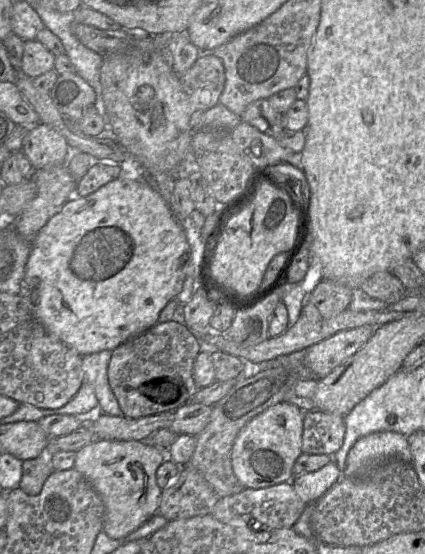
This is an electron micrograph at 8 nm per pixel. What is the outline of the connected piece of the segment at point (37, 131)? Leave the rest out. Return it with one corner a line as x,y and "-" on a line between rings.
39,122
23,139
22,152
34,169
42,169
65,164
69,145
53,127

